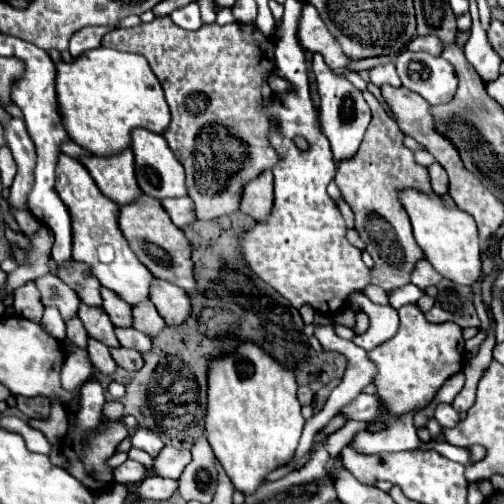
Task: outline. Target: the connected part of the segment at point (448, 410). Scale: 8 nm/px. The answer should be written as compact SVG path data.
M441 403L437 409L435 409L435 419L441 427L455 427L459 423L459 413L451 407L451 405L445 405Z

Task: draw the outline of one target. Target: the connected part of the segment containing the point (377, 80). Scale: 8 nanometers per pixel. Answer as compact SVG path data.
M385 63L385 65L377 65L369 71L369 77L371 77L371 83L381 87L381 85L393 85L393 87L399 87L401 81L399 81L399 75L395 71L395 65L393 63Z

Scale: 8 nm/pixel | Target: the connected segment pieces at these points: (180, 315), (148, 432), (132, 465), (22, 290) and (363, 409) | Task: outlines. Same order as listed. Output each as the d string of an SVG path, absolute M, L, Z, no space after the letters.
M157 277L151 281L149 299L157 307L159 315L165 319L167 325L179 325L187 319L191 311L191 303L187 293L169 281L159 281Z
M139 427L139 433L133 433L131 441L135 447L147 451L151 457L157 457L159 451L163 449L163 441L161 441L159 433L153 429L147 429L147 427Z
M127 459L123 465L119 465L115 469L115 483L127 483L127 481L141 481L147 477L147 471L141 463L133 461L133 459Z
M33 281L25 283L23 287L19 287L13 293L13 309L17 315L27 317L29 321L35 321L35 323L41 321L43 305L41 305L41 297L39 297L39 291Z
M361 393L359 397L355 397L355 401L351 401L351 405L339 409L339 413L345 419L355 419L355 421L371 421L373 417L383 413L383 405L379 403L379 399L375 395L365 395Z

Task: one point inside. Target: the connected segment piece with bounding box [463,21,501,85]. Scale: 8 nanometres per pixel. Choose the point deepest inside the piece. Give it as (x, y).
(478, 51)

